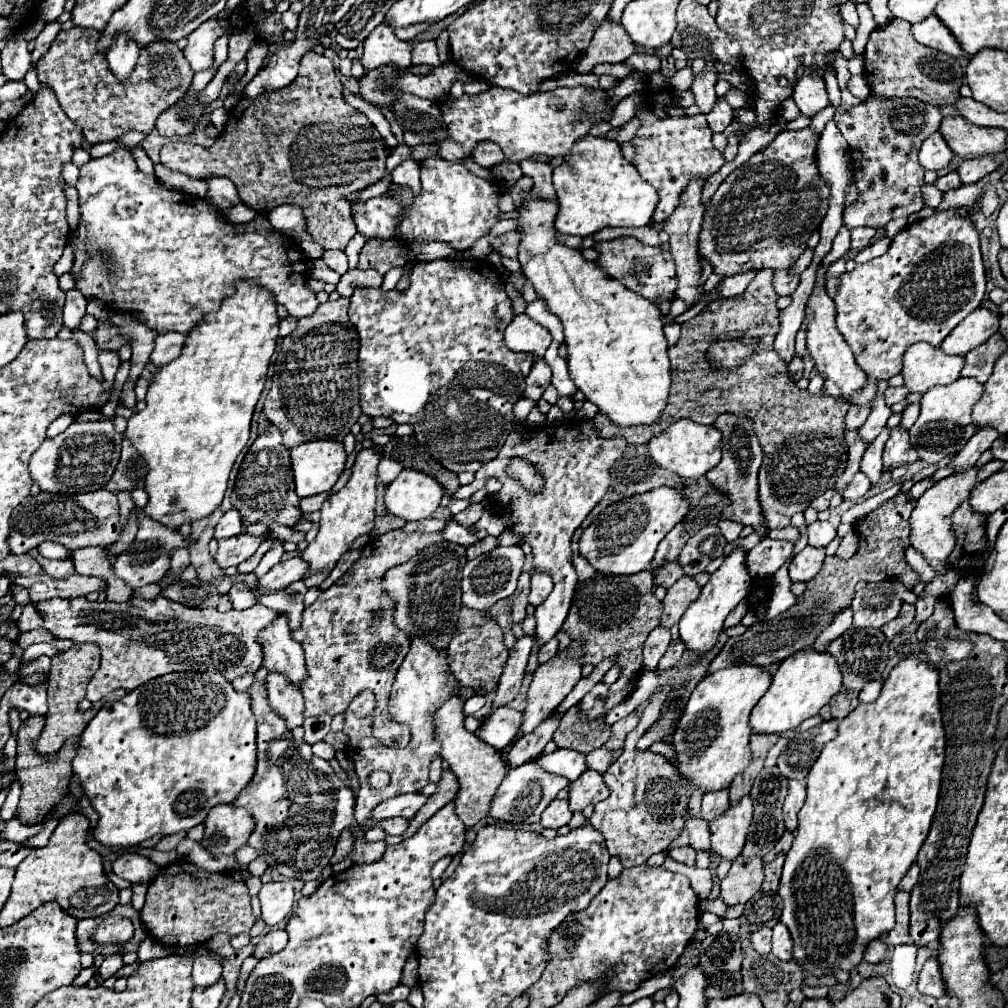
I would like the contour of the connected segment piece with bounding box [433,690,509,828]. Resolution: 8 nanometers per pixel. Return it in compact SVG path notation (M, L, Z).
M451 690L451 696L443 702L443 706L435 710L433 726L435 726L435 740L441 744L441 758L449 762L449 766L459 782L459 792L453 800L455 814L465 824L465 828L471 828L487 816L489 802L491 802L497 786L503 782L509 768L503 762L501 752L493 750L493 746L485 744L479 736L465 730L463 718L465 718L463 716L463 700L457 690Z

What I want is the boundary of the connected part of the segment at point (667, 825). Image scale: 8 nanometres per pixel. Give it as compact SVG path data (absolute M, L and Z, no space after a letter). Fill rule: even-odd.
M637 730L627 734L623 754L603 774L611 794L595 806L589 818L589 824L603 834L609 854L617 856L623 868L645 864L649 856L667 850L669 842L683 830L683 812L689 796L689 786L681 780L675 766L661 754L635 750L637 738Z

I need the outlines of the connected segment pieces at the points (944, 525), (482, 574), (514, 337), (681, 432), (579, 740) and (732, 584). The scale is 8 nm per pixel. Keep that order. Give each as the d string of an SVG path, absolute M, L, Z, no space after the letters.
M969 470L967 474L953 474L947 476L943 480L937 480L935 486L931 486L929 490L925 490L925 494L915 502L913 514L909 518L909 528L911 528L911 546L915 550L919 550L925 560L933 566L935 572L945 572L949 570L949 566L945 566L945 558L951 554L953 550L953 532L949 530L949 514L953 514L953 510L957 508L957 502L961 502L961 498L967 498L973 490L977 478L977 470Z
M497 546L491 552L469 560L463 568L463 580L461 580L463 604L473 610L485 610L485 608L493 606L493 602L511 596L513 590L517 588L517 578L521 574L523 560L525 560L525 556L519 546Z
M517 314L505 328L505 344L515 352L533 352L543 356L551 344L551 334L527 314Z
M679 420L667 432L653 438L649 444L651 458L665 470L675 472L681 478L701 478L707 470L717 466L721 460L721 432L713 426L703 426L693 420Z
M581 704L569 708L555 732L555 742L559 748L577 750L589 754L591 750L601 748L611 736L611 726L605 722L605 716L587 718L581 710Z
M737 546L733 548L731 554L723 558L723 564L709 576L709 582L701 588L701 594L697 596L697 600L691 602L689 608L685 610L679 622L679 634L685 646L691 648L695 654L707 652L717 642L717 636L723 630L723 620L749 594L751 584L753 580L747 570L747 552L741 546Z

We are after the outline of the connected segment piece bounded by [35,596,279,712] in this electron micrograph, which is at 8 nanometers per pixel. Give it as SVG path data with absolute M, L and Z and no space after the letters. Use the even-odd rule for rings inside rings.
M51 598L37 602L35 608L41 612L45 618L43 628L47 628L53 636L57 638L69 638L73 642L95 642L101 648L101 666L91 678L87 686L87 694L79 704L79 710L85 712L89 710L97 700L113 692L115 688L125 688L135 690L137 686L149 682L151 678L169 674L169 672L219 672L227 682L233 682L235 678L243 676L245 672L255 674L263 662L263 646L257 642L259 632L277 620L277 612L271 608L265 608L261 604L255 604L247 610L229 610L229 612L217 612L213 608L187 608L179 606L179 614L183 616L173 616L171 612L165 614L165 620L159 622L149 622L141 616L129 614L129 606L171 606L167 598L157 598L157 600L127 600L123 604L113 604L113 602L91 602L87 598L73 598L73 600L61 600L61 598Z

